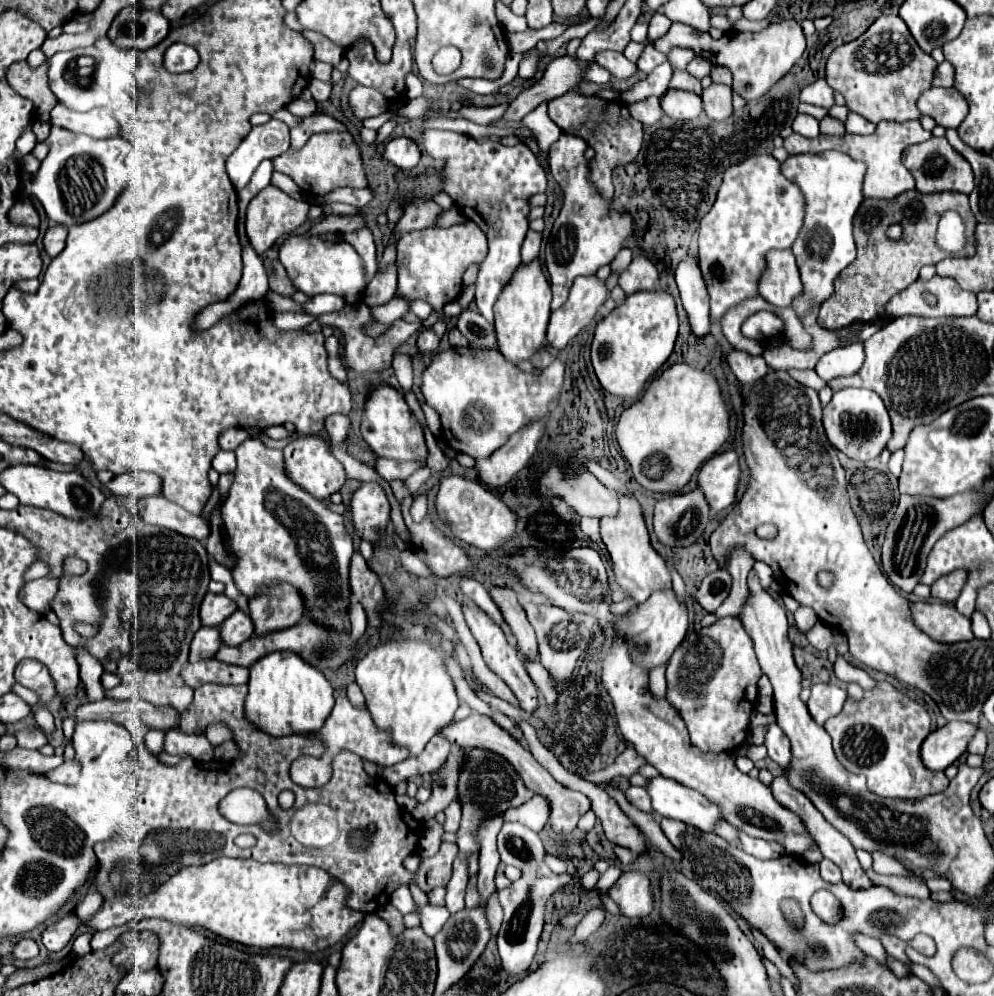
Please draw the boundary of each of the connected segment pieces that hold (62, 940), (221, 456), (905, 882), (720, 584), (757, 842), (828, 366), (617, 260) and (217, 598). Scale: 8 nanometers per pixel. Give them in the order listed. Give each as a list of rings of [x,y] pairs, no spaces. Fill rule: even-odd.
[[[70,915],[70,917],[64,917],[56,923],[46,925],[42,931],[42,943],[46,945],[48,951],[60,951],[72,939],[78,925],[80,925],[80,919],[76,915]]]
[[[220,451],[220,453],[214,457],[212,467],[214,467],[218,473],[232,473],[232,471],[234,471],[234,451]]]
[[[878,875],[876,883],[892,889],[896,895],[902,897],[916,897],[916,899],[930,899],[930,891],[926,883],[918,883],[906,877],[892,877],[892,875]]]
[[[718,569],[704,577],[704,581],[700,583],[700,587],[696,591],[696,601],[708,613],[714,613],[722,605],[722,601],[730,595],[730,587],[732,587],[730,573],[726,573],[724,569]]]
[[[740,833],[742,849],[758,859],[770,859],[770,857],[780,857],[784,853],[784,847],[774,843],[774,841],[764,841],[764,839],[754,839],[748,837],[746,833]]]
[[[862,343],[844,347],[844,349],[834,349],[834,351],[826,353],[826,355],[818,361],[816,373],[818,373],[824,381],[830,381],[830,379],[834,379],[834,377],[852,375],[854,371],[860,369],[862,361],[864,361]]]
[[[622,247],[622,249],[618,251],[618,255],[616,255],[616,257],[612,259],[612,263],[610,263],[612,271],[624,271],[624,269],[630,265],[630,259],[632,259],[632,255],[630,255],[630,249]]]
[[[206,593],[202,607],[200,607],[202,625],[220,625],[236,609],[238,609],[236,601],[226,597],[224,593]]]

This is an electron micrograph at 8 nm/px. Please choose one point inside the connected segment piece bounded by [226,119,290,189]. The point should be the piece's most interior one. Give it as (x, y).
(269, 140)

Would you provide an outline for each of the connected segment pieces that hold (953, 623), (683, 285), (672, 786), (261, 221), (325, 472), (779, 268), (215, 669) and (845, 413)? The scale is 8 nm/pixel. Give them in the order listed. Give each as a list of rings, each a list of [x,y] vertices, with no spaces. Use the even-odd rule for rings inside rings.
[[[916,601],[914,623],[930,637],[942,643],[958,643],[974,639],[972,621],[958,613],[952,603],[944,601]]]
[[[696,253],[684,255],[684,259],[678,263],[676,285],[694,335],[704,337],[710,331],[710,309],[708,309],[708,291],[700,273]]]
[[[654,777],[648,781],[646,791],[654,813],[694,825],[702,831],[712,831],[714,823],[722,817],[714,803],[706,801],[706,797],[702,797],[698,791],[684,787],[674,779]]]
[[[274,185],[262,189],[250,201],[248,213],[246,213],[246,233],[248,233],[250,245],[254,247],[254,251],[258,255],[264,255],[280,237],[284,237],[284,235],[292,233],[294,229],[298,229],[300,225],[304,225],[308,221],[308,209],[310,209],[310,205],[306,201],[292,199],[290,195],[286,195],[284,191],[280,191]]]
[[[320,431],[318,435],[300,435],[296,441],[290,441],[284,447],[284,453],[286,453],[286,469],[290,469],[290,477],[294,477],[298,485],[304,485],[308,493],[314,493],[314,497],[328,499],[332,493],[340,491],[348,479],[342,463],[330,451],[330,439],[326,431]]]
[[[770,251],[760,295],[774,307],[790,307],[802,295],[802,281],[792,251]]]
[[[206,659],[206,661],[196,661],[196,663],[184,665],[184,669],[180,671],[180,677],[192,689],[196,689],[204,683],[244,685],[244,683],[248,683],[248,669],[226,665],[216,659]]]
[[[846,387],[836,391],[832,401],[824,407],[822,423],[826,429],[828,441],[846,457],[856,461],[876,459],[884,451],[888,439],[892,437],[892,423],[890,423],[888,409],[884,401],[878,397],[878,393],[870,389]]]

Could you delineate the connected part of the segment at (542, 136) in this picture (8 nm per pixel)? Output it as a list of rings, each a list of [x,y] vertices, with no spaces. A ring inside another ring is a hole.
[[[547,101],[541,103],[518,123],[507,122],[500,118],[495,121],[495,126],[498,128],[529,128],[534,134],[534,139],[538,141],[541,153],[547,158],[551,144],[557,141],[562,133],[561,129],[549,118],[547,104]]]

